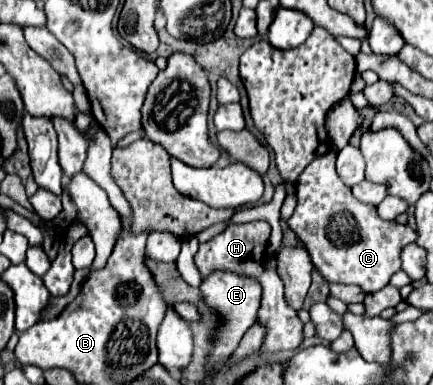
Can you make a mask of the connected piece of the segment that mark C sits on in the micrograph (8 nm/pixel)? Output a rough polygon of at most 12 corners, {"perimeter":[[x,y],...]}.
{"perimeter":[[316,157],[288,227],[326,283],[380,291],[416,231]]}

